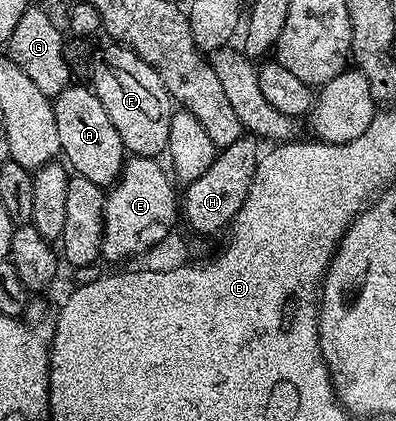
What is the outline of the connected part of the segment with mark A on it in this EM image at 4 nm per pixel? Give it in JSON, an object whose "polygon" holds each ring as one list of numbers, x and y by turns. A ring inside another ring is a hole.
{"polygon":[[72,84,53,99,59,149,62,157,64,159,67,157,66,165,75,174,85,176,85,180,93,180,93,184,107,188,123,170,125,161,123,141,121,136,117,136,117,128,113,128,113,120,109,120,109,112,105,112,94,90,83,86]]}

